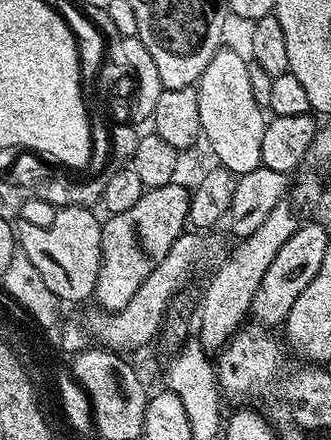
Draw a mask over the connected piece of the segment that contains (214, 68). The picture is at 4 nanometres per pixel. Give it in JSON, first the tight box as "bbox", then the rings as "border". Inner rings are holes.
{"bbox":[197,48,268,175],"border":[[[220,48],[213,55],[209,67],[205,67],[197,82],[201,127],[205,141],[211,144],[211,149],[219,160],[216,162],[230,173],[242,175],[262,166],[261,139],[265,135],[268,118],[264,106],[253,99],[248,58],[227,48]]]}

